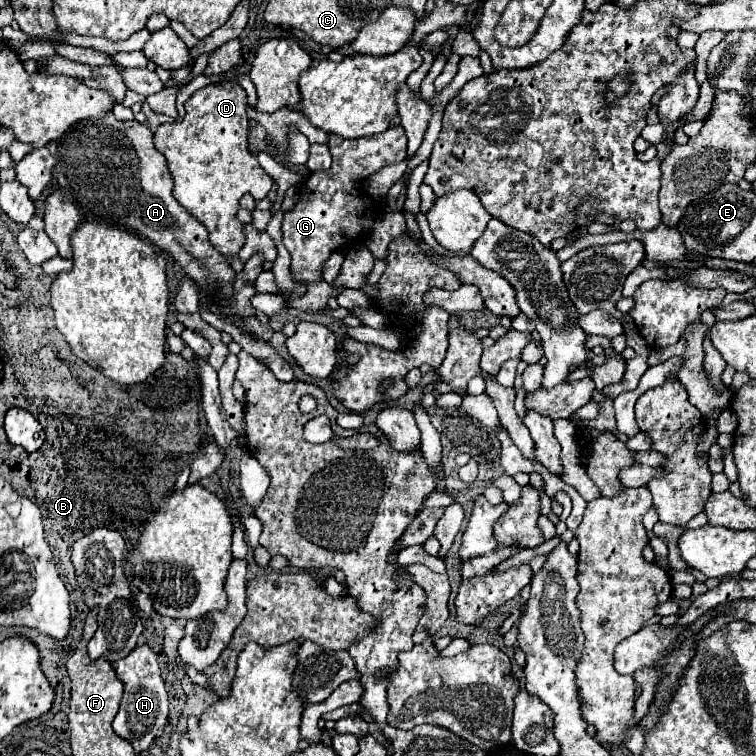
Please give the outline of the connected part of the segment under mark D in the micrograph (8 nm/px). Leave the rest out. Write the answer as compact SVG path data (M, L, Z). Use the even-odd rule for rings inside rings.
M219 82L209 84L201 90L197 90L187 100L187 114L177 124L161 124L155 132L155 148L167 158L171 176L175 180L175 200L189 210L207 230L209 230L209 242L225 256L237 254L239 248L245 242L243 236L243 224L237 222L237 204L239 198L249 192L255 200L261 200L267 196L267 192L273 186L273 178L259 166L257 156L249 152L249 118L247 118L247 94L245 90L235 82Z

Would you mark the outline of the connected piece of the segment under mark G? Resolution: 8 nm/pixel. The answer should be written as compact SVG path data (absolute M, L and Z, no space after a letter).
M401 124L389 126L385 132L357 140L345 140L329 134L329 150L333 166L329 170L311 172L297 186L297 204L285 212L283 218L283 244L291 254L291 276L303 284L319 284L323 264L327 258L349 244L351 238L365 238L373 230L375 218L381 212L377 202L359 188L359 182L371 178L375 172L389 164L407 158L407 136Z

